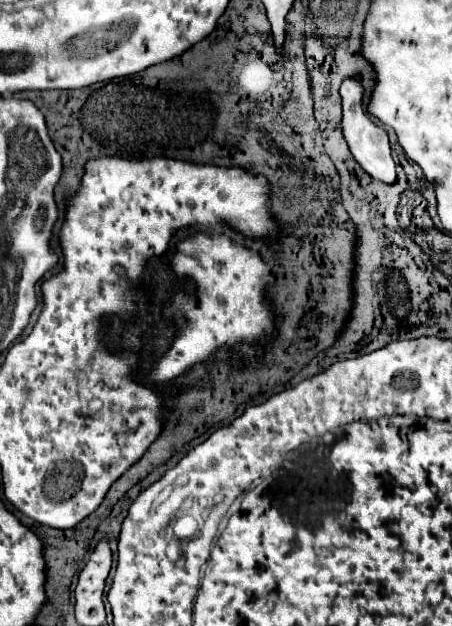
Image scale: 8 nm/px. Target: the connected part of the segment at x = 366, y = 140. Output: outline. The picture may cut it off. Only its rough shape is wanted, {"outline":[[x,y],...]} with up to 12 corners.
{"outline":[[358,77],[346,79],[342,135],[354,161],[394,183],[388,133],[362,107]]}

